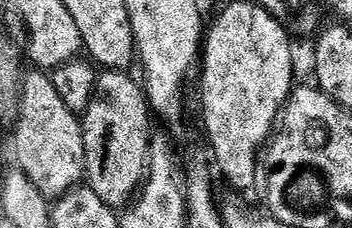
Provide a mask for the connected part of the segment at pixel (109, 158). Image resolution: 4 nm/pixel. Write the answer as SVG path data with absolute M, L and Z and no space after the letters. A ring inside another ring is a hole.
M104 69L97 74L96 87L92 90L88 107L82 112L83 178L90 190L113 209L123 208L137 194L145 178L150 146L148 119L148 98L137 80L135 83L120 69Z

